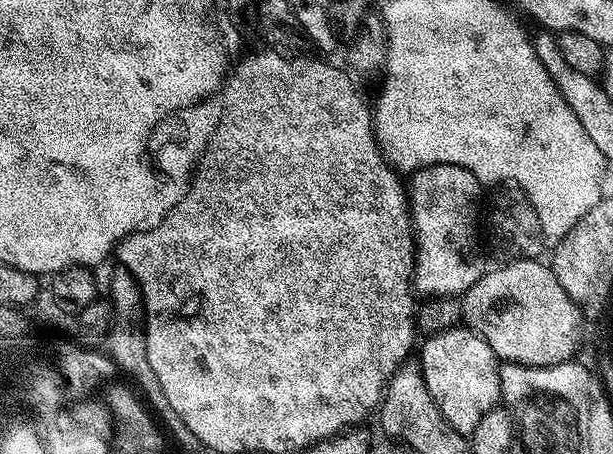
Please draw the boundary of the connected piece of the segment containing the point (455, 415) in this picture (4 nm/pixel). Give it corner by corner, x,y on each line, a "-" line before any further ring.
461,324
451,330
430,334
424,341
419,346
419,369
427,384
427,392
431,392
431,400
435,400
439,412
443,412
447,424
451,424
455,432
466,436
473,434
479,420
483,420
487,412
498,409
502,401
499,380
502,363
497,353
487,340

